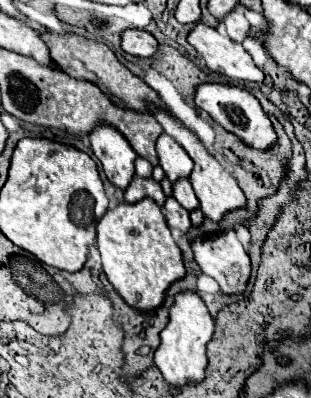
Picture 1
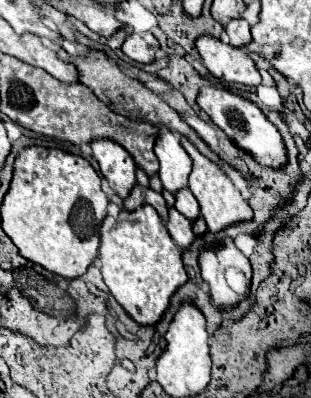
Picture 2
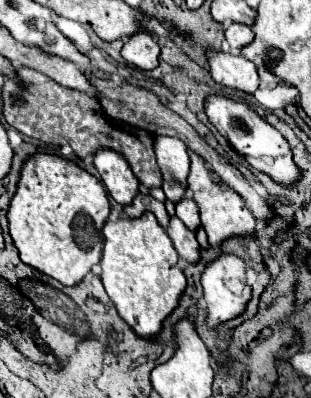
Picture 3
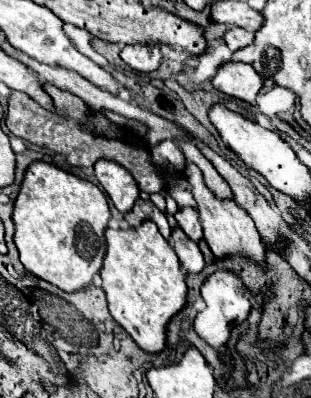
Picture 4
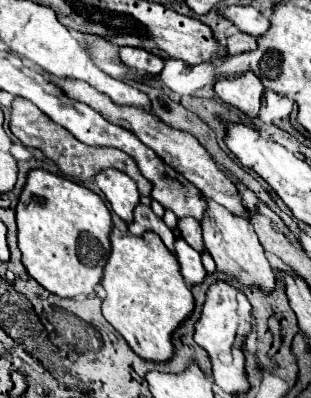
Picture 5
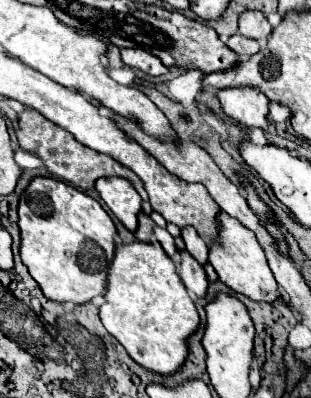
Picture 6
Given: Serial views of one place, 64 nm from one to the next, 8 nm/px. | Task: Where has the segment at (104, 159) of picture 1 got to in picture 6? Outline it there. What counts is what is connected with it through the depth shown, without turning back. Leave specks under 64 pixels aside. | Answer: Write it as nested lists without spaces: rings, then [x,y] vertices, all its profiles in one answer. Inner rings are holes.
[[[100,178],[96,190],[112,214],[130,230],[138,230],[138,214],[142,210],[142,198],[128,180],[122,178]]]

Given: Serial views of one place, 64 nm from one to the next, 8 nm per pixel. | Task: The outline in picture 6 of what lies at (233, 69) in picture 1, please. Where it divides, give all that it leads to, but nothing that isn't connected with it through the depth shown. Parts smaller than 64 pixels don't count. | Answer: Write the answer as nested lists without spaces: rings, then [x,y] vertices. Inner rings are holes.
[[[236,88],[236,90],[220,90],[218,100],[222,104],[222,112],[232,118],[238,126],[250,130],[260,128],[268,130],[268,98],[254,88]]]

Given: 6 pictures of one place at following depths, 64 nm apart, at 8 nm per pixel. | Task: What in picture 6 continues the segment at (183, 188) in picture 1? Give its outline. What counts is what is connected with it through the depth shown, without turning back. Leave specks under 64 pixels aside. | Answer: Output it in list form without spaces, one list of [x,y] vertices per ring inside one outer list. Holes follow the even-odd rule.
[[[184,228],[182,240],[186,242],[186,250],[192,254],[192,258],[200,266],[206,266],[208,264],[208,244],[204,240],[200,240],[200,236],[196,236],[196,232],[192,232],[190,228]]]

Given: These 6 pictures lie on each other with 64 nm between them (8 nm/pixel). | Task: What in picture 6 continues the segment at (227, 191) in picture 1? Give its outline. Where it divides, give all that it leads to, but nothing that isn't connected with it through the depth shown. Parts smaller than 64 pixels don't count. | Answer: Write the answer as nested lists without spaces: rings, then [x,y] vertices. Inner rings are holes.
[[[220,212],[220,222],[222,222],[220,244],[210,246],[210,264],[214,266],[218,280],[222,284],[226,284],[230,288],[230,292],[242,294],[254,302],[270,302],[272,304],[276,300],[282,300],[280,288],[268,268],[266,256],[264,256],[262,248],[256,244],[256,238],[252,236],[252,232],[240,228],[240,224],[236,224],[236,220],[224,216],[224,212]]]

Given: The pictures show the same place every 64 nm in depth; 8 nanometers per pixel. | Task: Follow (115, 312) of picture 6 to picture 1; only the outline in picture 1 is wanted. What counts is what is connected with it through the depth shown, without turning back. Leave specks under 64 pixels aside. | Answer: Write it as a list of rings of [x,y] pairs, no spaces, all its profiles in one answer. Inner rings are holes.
[[[144,198],[138,204],[118,204],[98,220],[96,246],[102,256],[102,270],[120,298],[142,314],[156,312],[166,298],[166,290],[186,276],[182,252],[174,242],[162,210],[154,200]]]

